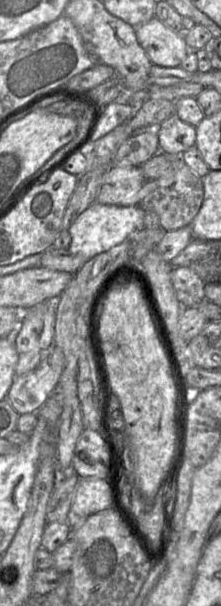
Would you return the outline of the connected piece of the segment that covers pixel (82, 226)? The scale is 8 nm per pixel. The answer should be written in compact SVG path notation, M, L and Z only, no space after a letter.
M94 202L69 227L71 243L68 251L73 255L82 255L90 260L122 243L132 232L144 229L144 216L145 211L138 205L123 207Z

